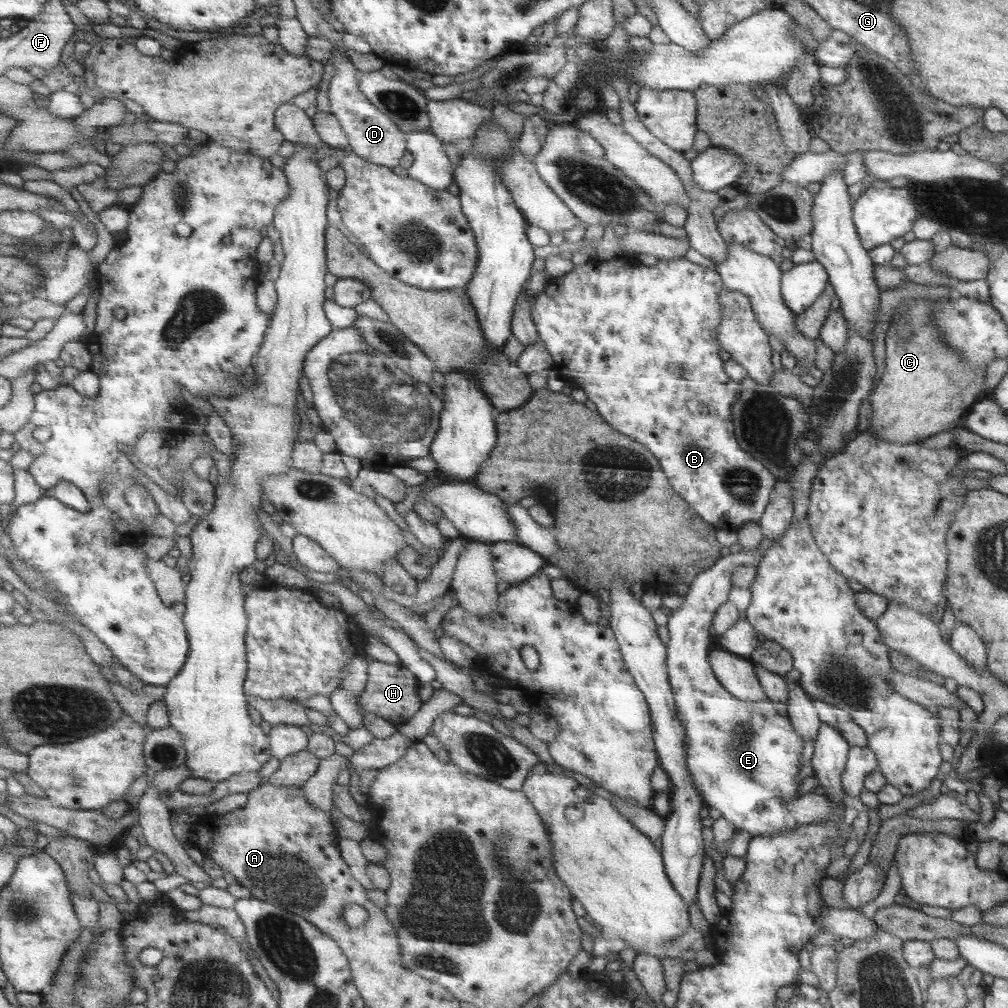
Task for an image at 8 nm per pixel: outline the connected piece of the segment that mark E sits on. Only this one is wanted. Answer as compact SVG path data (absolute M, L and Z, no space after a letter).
M757 548L741 549L734 554L719 556L709 568L695 575L695 579L688 584L688 592L682 597L681 605L668 612L666 624L669 641L666 644L665 668L675 700L675 712L684 729L685 768L689 770L693 786L699 790L703 804L719 810L721 818L729 821L734 828L748 832L751 837L791 832L799 827L784 806L797 798L799 782L795 778L799 772L803 741L794 732L787 716L777 714L774 703L769 699L759 702L740 701L729 694L712 673L707 655L709 644L713 641L710 634L711 618L717 607L728 601L731 571L739 565L756 565L760 558Z

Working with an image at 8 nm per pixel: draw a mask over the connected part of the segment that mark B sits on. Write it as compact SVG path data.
M627 254L613 260L590 260L584 265L574 267L565 275L549 279L544 290L537 295L537 303L533 307L533 320L535 320L547 350L559 363L557 372L561 373L566 384L571 388L582 389L586 398L595 404L596 411L605 422L620 431L621 434L632 438L635 442L640 442L650 451L650 454L655 454L655 458L659 458L658 464L665 472L667 480L671 482L671 488L681 496L681 499L699 518L716 529L736 532L743 524L758 523L761 519L767 503L773 497L776 477L770 474L761 462L743 451L737 445L737 439L734 437L731 409L742 388L740 383L727 376L723 368L724 361L718 356L717 325L721 319L721 308L719 308L717 297L719 297L721 285L722 280L715 269L709 269L709 267L690 262L685 258L659 260L653 266L645 266L639 263L635 256Z

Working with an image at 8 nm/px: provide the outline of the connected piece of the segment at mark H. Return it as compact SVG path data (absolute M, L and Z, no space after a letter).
M371 660L369 665L369 680L366 692L361 695L361 706L367 711L386 718L393 724L400 725L409 722L423 706L419 694L420 680L415 677L412 670L402 664L387 664L379 660Z

